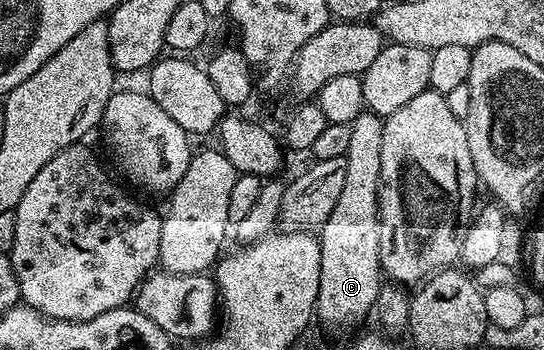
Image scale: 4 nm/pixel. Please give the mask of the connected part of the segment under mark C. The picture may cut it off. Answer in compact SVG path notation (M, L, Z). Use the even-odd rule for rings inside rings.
M363 111L350 124L350 144L345 160L346 176L342 192L327 221L319 229L320 269L316 318L327 327L353 327L375 308L383 284L380 219L378 217L378 181L382 173L384 120L382 116Z

